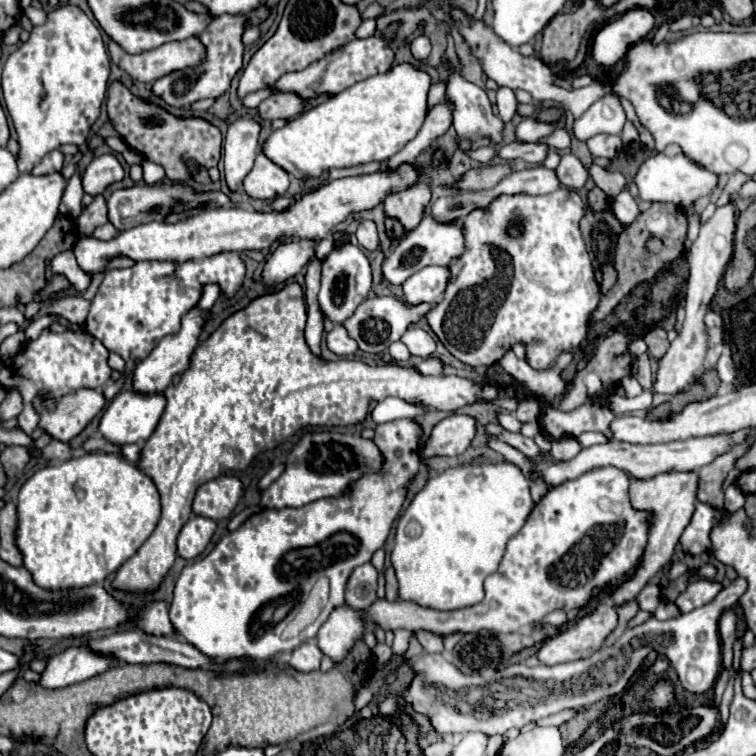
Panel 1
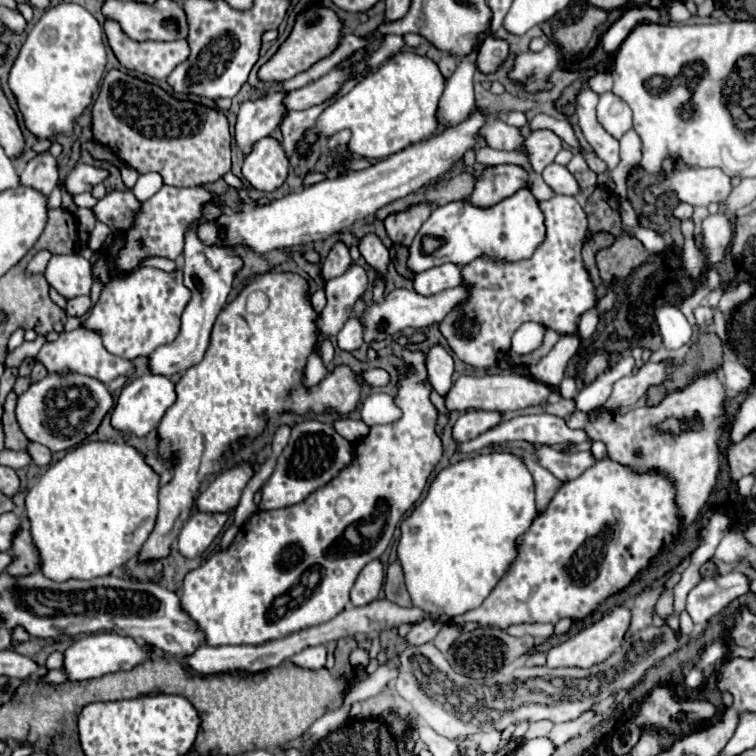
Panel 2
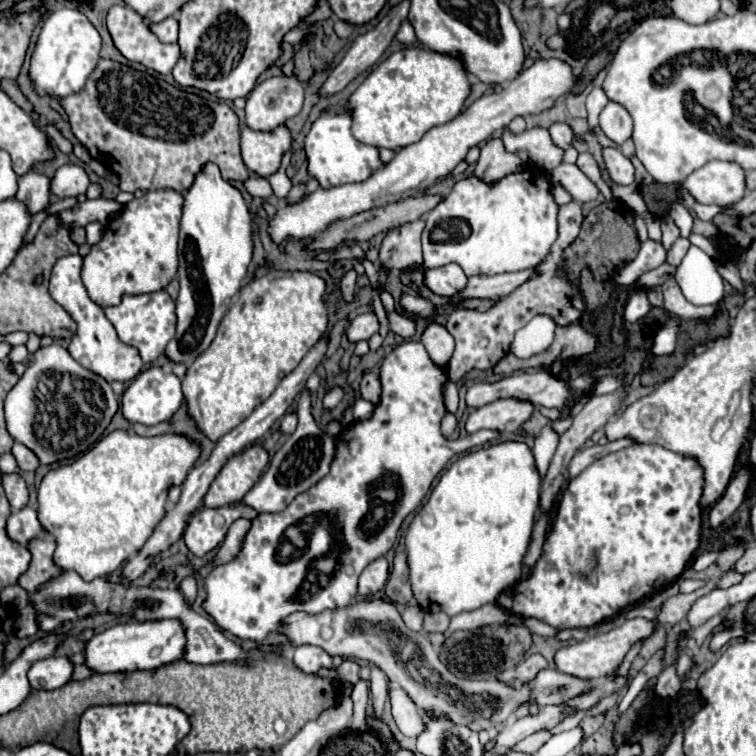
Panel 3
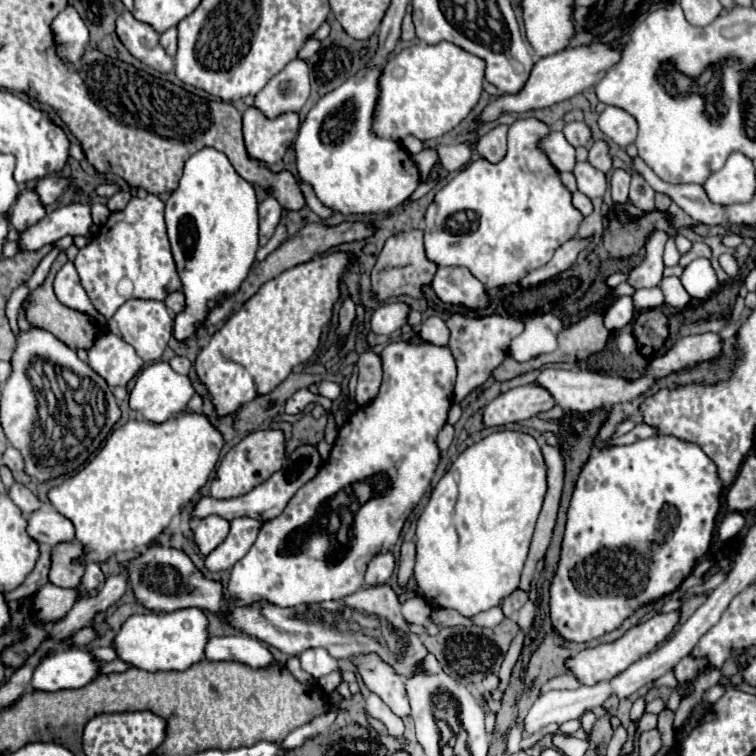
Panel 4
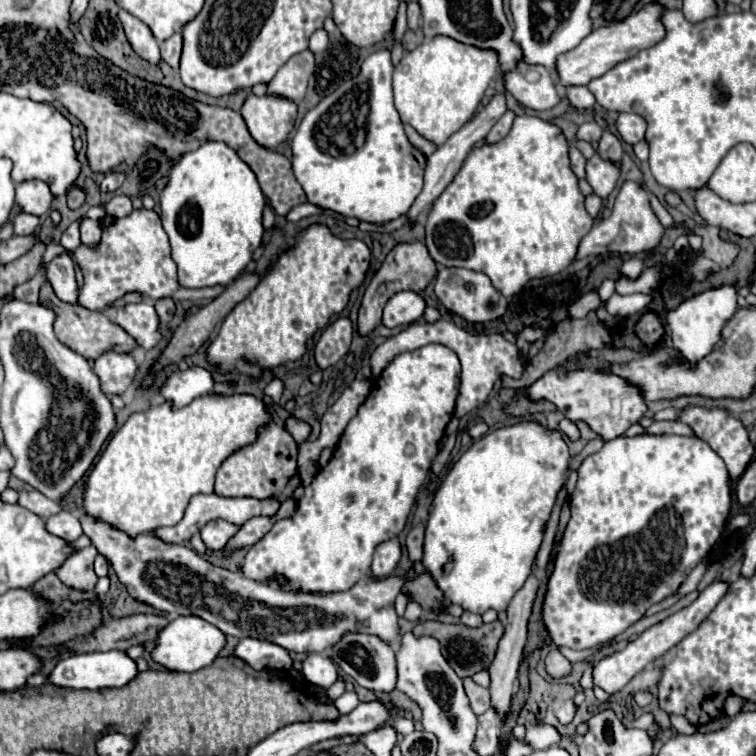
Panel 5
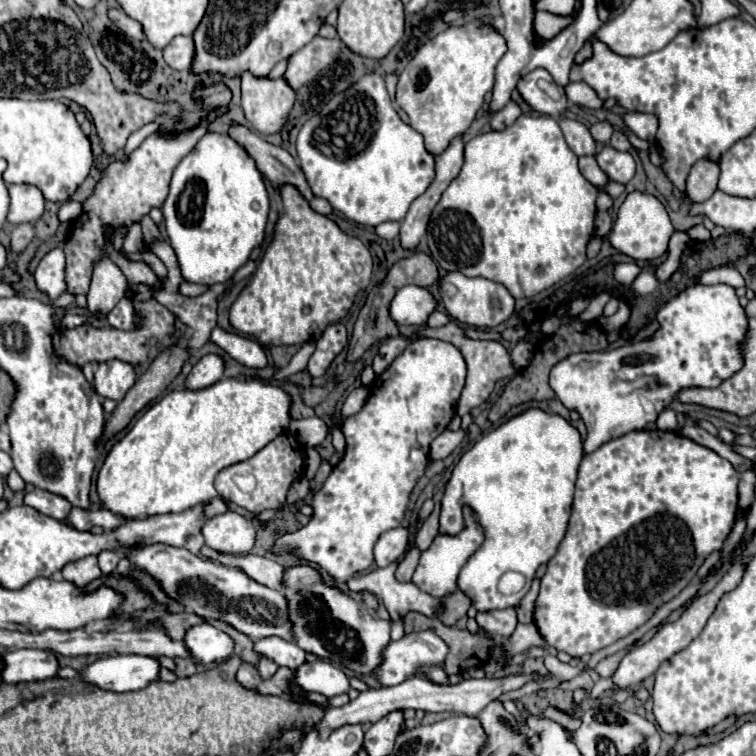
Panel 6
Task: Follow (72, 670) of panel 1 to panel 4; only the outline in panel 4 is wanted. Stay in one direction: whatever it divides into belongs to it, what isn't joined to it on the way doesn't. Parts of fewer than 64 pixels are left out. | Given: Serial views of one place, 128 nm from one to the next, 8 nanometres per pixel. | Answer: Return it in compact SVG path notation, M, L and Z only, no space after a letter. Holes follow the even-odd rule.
M248 516L232 520L228 538L212 554L204 558L204 566L207 570L218 572L231 569L240 558L246 556L246 552L250 550L250 546L254 544L258 536L260 526L262 524L258 520L248 518ZM182 608L166 614L144 614L130 616L120 632L114 636L112 648L116 656L134 666L148 672L158 670L186 670L192 664L204 660L204 646L208 640L208 620L200 608Z

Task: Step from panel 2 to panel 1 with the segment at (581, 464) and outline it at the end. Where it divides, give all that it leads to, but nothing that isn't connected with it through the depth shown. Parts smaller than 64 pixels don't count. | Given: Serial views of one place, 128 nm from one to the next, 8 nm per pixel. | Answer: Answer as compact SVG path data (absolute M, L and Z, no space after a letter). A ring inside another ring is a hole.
M486 424L486 434L496 436L498 440L502 440L502 442L518 448L524 456L528 456L528 458L532 458L532 460L552 460L550 456L546 456L546 454L540 452L540 448L534 444L534 440L530 440L530 438L526 438L526 436L522 436L522 434L508 432L508 430L504 430L500 424Z

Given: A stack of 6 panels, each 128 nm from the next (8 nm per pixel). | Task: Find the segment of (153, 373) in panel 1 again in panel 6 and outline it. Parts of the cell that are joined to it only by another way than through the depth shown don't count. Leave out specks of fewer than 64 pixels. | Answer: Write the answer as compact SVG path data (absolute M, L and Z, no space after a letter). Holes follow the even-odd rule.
M206 134L174 168L162 214L168 242L178 258L182 280L212 286L230 280L234 272L248 262L250 252L262 244L268 220L268 192L254 160L240 144L226 134Z

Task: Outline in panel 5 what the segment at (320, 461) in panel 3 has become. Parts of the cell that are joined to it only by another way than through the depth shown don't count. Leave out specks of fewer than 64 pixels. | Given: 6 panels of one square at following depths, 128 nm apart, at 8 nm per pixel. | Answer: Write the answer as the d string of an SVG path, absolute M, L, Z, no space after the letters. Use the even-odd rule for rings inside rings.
M214 492L212 494L198 494L190 500L190 504L184 512L184 518L170 528L156 530L156 536L160 536L164 542L170 542L170 544L184 544L192 538L194 532L198 532L210 520L222 518L222 520L228 520L232 524L244 524L246 520L250 520L254 516L274 516L278 512L278 508L280 508L278 498L276 500L256 500L256 498L248 498L248 496L244 496L244 498L222 498Z

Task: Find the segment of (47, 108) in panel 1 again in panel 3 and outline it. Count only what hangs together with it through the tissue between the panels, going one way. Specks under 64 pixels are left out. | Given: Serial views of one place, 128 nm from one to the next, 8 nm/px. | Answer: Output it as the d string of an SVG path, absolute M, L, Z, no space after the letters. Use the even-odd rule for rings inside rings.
M72 8L50 12L50 16L42 24L42 30L30 56L28 76L32 80L34 90L40 96L52 96L52 98L64 98L82 92L88 76L92 74L92 68L96 68L100 60L100 48L102 38L98 30L82 12Z

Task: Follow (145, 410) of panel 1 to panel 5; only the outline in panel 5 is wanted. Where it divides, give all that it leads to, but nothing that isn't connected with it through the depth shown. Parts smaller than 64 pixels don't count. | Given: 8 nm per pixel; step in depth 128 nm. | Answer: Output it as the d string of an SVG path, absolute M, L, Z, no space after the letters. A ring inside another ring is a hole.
M188 368L186 372L174 370L160 388L160 396L172 404L172 408L182 408L194 398L210 394L214 386L212 374L204 368Z

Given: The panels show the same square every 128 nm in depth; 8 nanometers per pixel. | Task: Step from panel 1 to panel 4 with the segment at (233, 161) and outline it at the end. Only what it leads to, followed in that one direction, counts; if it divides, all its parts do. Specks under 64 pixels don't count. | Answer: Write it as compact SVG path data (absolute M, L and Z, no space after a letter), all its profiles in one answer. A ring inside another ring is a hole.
M292 60L254 96L254 108L266 118L276 118L286 112L300 112L310 94L308 66L304 60Z

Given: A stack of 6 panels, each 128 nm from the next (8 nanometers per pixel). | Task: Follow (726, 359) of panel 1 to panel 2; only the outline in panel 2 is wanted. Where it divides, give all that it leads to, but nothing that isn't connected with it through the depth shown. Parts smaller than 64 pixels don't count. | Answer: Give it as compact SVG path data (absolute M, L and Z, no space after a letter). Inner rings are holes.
M724 360L722 372L724 372L724 386L726 386L728 394L732 394L732 396L746 392L748 386L752 384L752 372L746 366L742 366L740 362Z

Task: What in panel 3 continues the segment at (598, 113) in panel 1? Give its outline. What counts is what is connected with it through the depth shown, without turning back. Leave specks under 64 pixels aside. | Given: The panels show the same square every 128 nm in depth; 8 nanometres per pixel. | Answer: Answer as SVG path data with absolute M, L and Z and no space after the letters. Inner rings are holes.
M610 100L600 112L600 128L614 144L622 144L632 136L632 118L622 104Z

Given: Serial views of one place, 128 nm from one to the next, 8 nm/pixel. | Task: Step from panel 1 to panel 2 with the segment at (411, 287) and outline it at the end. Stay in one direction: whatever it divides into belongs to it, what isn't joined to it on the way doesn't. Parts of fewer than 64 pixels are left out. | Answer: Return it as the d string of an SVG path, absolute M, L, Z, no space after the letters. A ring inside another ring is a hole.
M442 264L436 268L430 268L426 272L420 272L414 276L414 290L422 296L432 296L448 288L456 288L462 282L460 268L456 264Z

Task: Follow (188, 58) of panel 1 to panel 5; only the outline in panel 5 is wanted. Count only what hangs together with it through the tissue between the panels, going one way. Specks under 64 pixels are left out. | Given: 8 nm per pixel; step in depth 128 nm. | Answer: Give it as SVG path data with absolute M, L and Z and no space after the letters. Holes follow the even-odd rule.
M120 10L118 16L120 16L120 20L122 20L126 38L128 38L128 42L132 44L134 52L136 52L140 58L148 60L150 64L160 64L162 58L160 58L158 42L156 42L156 38L152 36L150 28L148 28L142 20L138 20L138 18L134 18L132 14L128 14L126 10Z

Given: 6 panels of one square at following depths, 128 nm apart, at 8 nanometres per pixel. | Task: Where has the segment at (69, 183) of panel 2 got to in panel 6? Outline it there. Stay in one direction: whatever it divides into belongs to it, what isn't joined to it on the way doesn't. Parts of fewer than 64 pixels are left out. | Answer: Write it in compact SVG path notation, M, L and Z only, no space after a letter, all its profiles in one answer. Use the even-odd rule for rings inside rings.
M12 184L10 188L10 212L8 222L36 222L44 214L44 196L36 186L30 184Z

